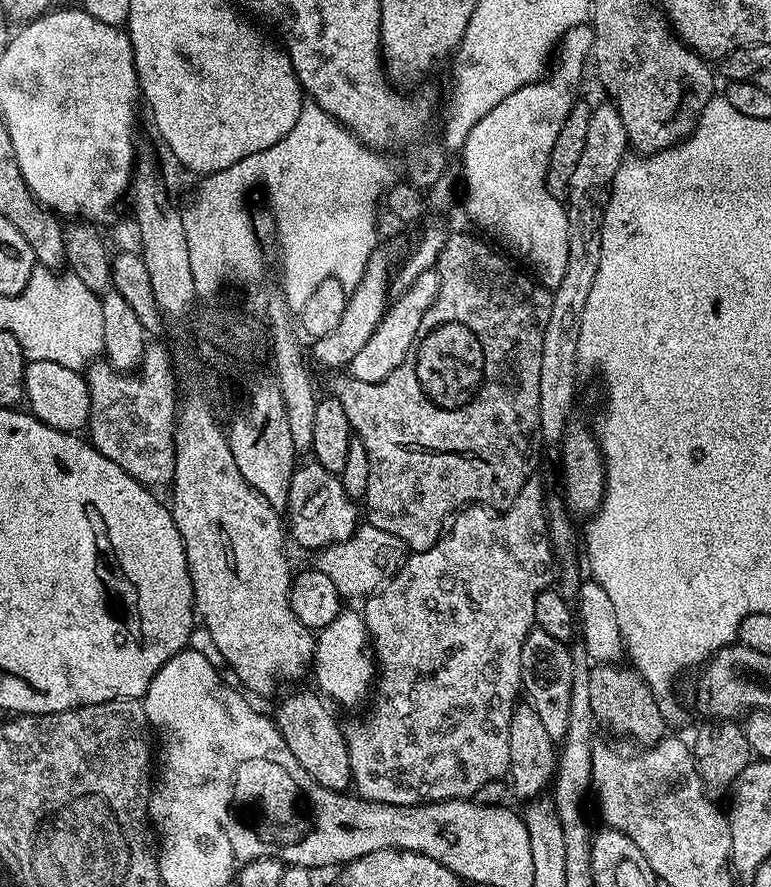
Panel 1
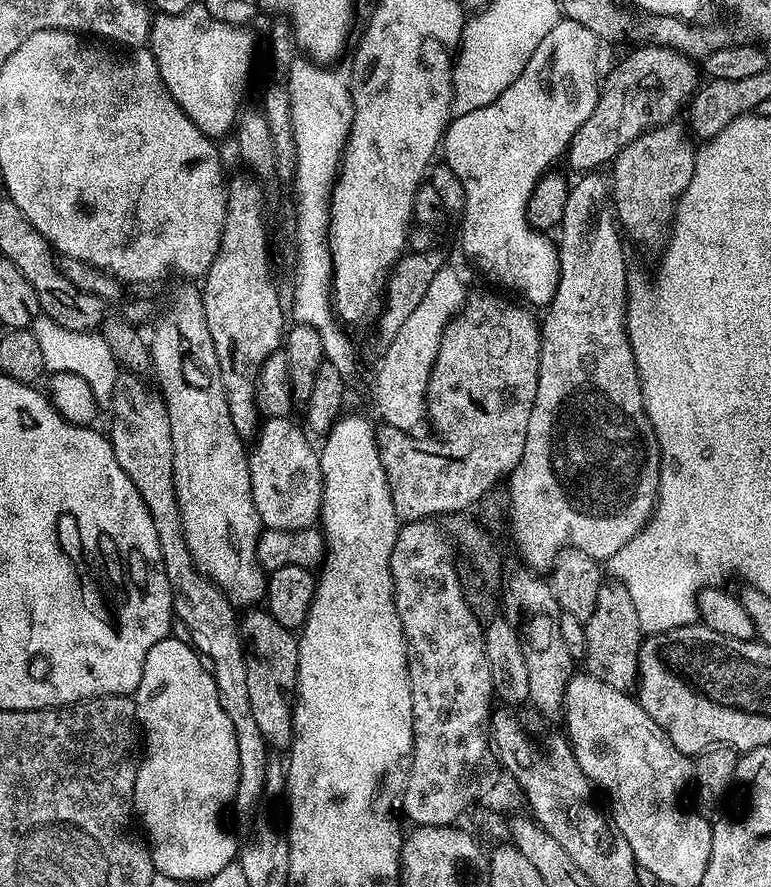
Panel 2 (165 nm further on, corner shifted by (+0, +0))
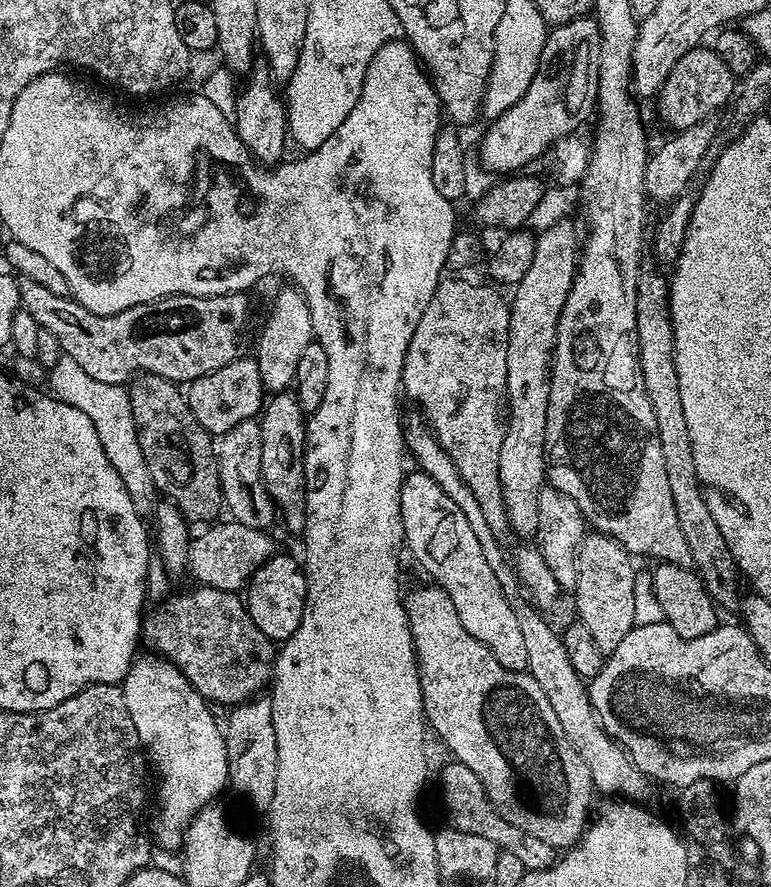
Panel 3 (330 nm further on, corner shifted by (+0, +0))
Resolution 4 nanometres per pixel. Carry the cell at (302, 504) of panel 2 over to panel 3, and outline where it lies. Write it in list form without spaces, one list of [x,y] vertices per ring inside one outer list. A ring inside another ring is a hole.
[[[256,420],[238,422],[234,430],[219,437],[215,445],[216,460],[220,464],[220,485],[224,491],[224,503],[227,511],[232,511],[231,519],[237,524],[245,524],[251,528],[271,529],[271,524],[278,520],[278,508],[264,486],[264,477],[260,475],[260,426]]]

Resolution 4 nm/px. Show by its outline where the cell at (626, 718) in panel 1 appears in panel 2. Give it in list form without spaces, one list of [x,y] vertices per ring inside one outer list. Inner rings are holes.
[[[618,582],[601,583],[596,594],[594,608],[588,620],[584,621],[586,646],[582,657],[588,663],[587,671],[594,678],[606,682],[615,688],[631,689],[637,683],[638,654],[642,643],[642,629],[638,622],[638,614],[634,610],[634,602],[630,602],[630,594],[626,586]]]

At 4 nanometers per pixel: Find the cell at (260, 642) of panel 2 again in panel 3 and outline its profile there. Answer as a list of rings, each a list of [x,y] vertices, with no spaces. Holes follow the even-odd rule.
[[[196,586],[193,592],[184,592],[181,596],[172,596],[169,600],[162,601],[161,604],[151,612],[152,609],[147,613],[146,619],[142,624],[143,639],[145,641],[148,639],[149,642],[160,651],[157,653],[160,653],[165,659],[171,661],[171,663],[184,674],[184,677],[200,691],[201,696],[203,696],[205,700],[209,702],[215,702],[215,700],[217,700],[220,704],[235,706],[253,699],[257,694],[263,693],[260,692],[263,688],[265,691],[265,689],[269,687],[276,670],[277,645],[270,638],[266,638],[266,634],[262,634],[262,630],[258,630],[258,626],[254,626],[254,618],[250,618],[247,603],[245,603],[237,593],[218,590],[217,588]]]

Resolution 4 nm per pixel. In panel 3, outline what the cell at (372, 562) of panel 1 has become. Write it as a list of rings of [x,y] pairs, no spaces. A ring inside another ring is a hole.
[[[227,522],[213,523],[205,527],[200,537],[190,544],[190,572],[197,576],[206,588],[217,588],[239,593],[256,571],[277,551],[276,544],[263,528],[251,528],[245,524]]]

